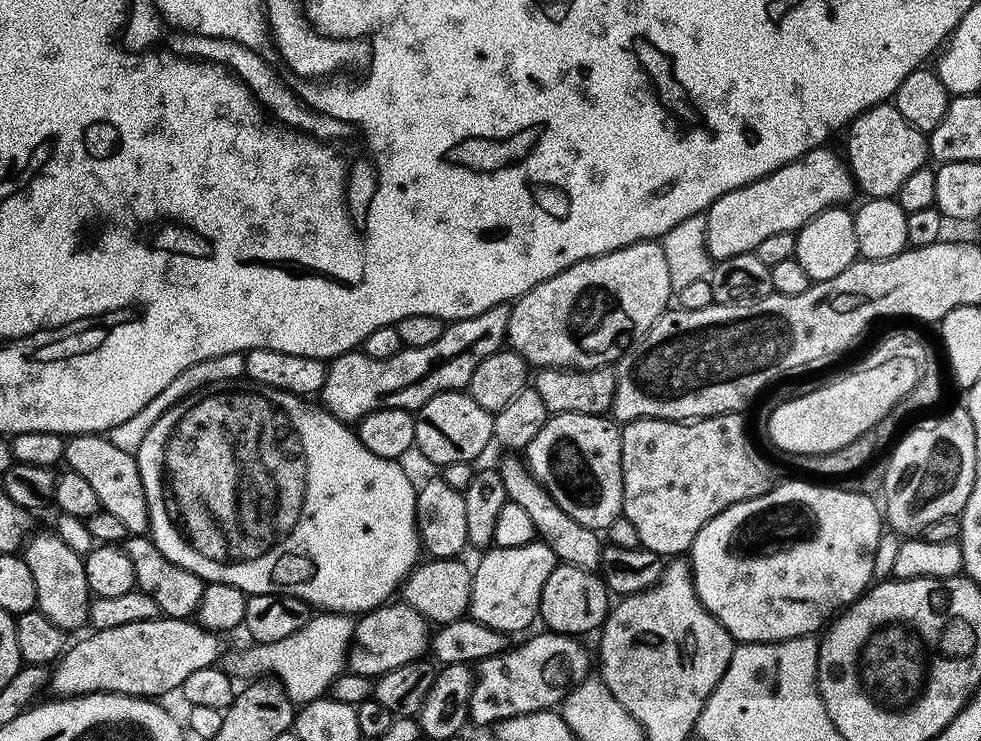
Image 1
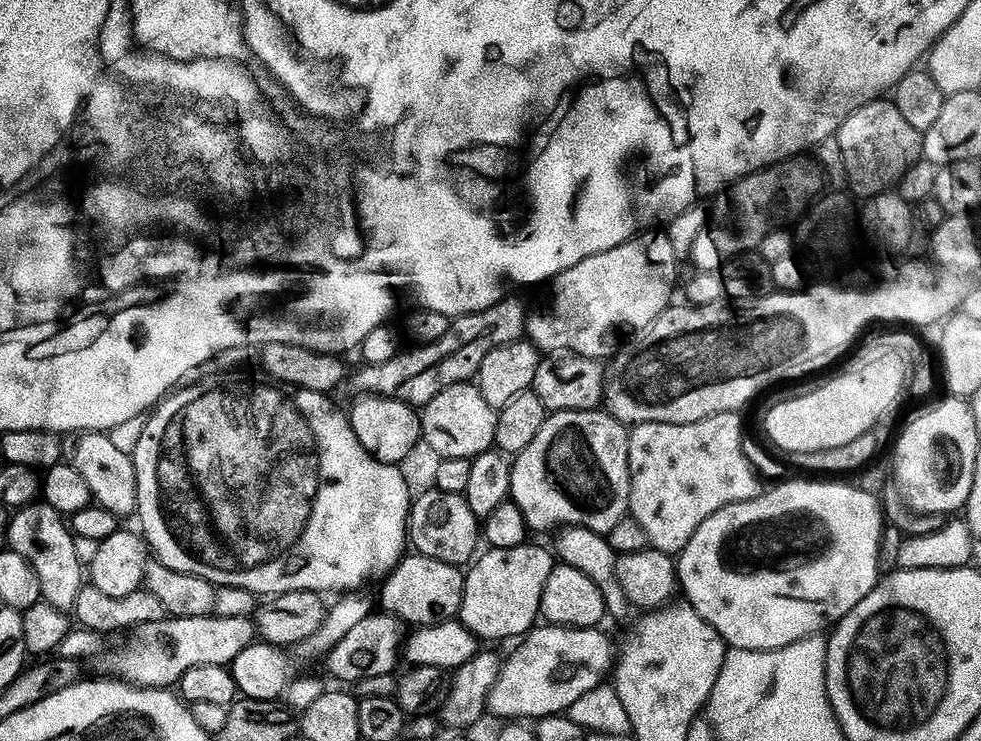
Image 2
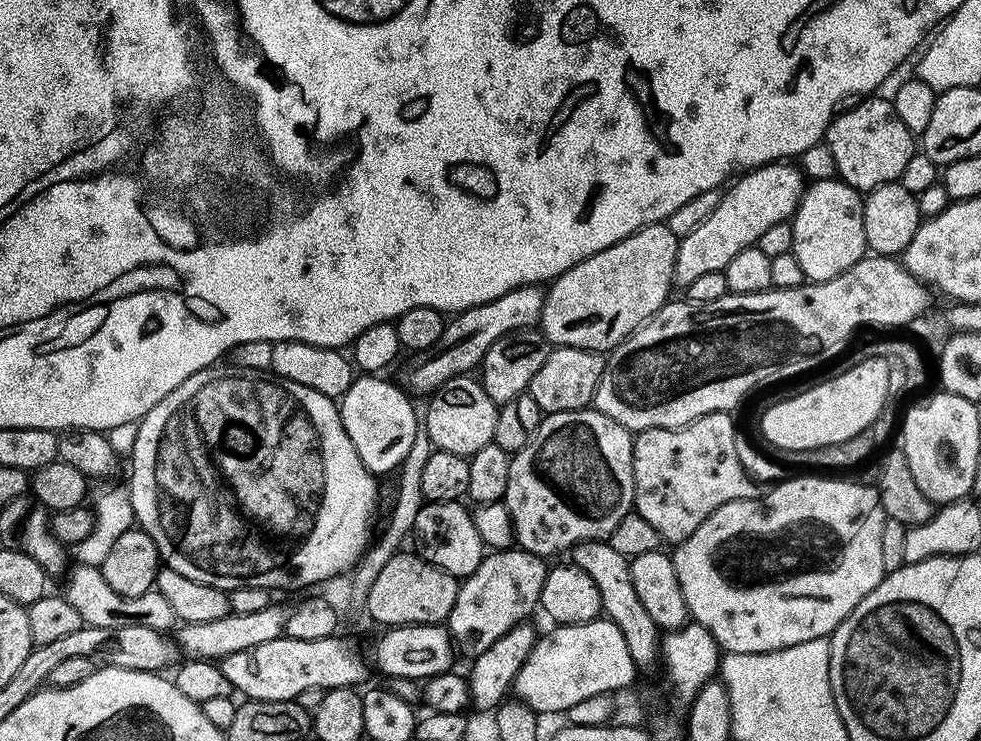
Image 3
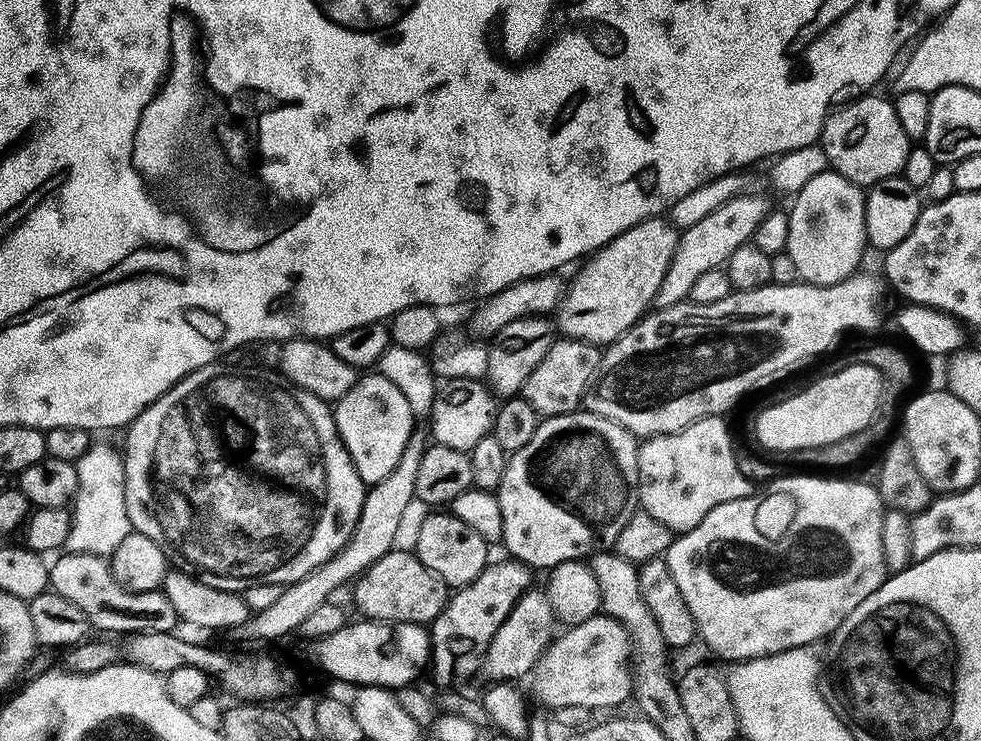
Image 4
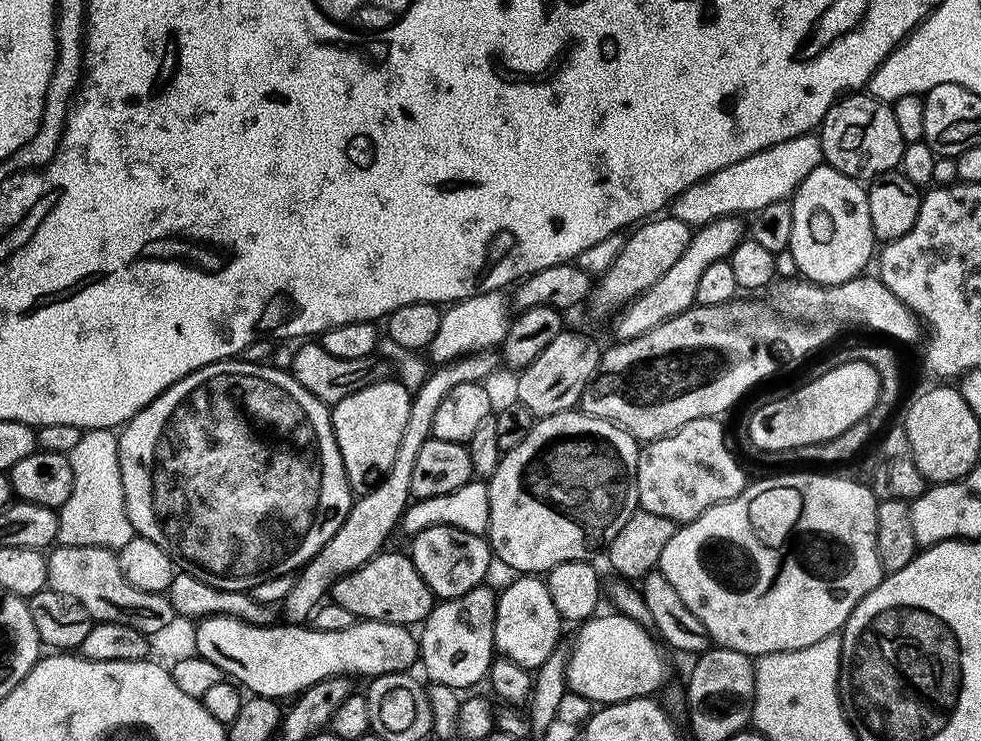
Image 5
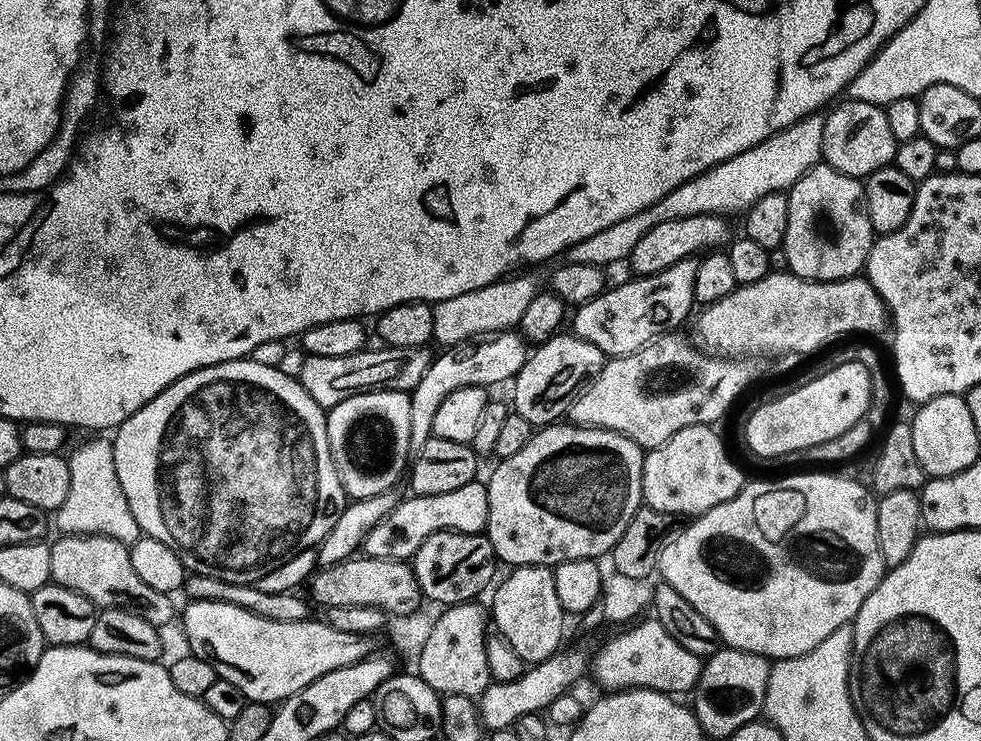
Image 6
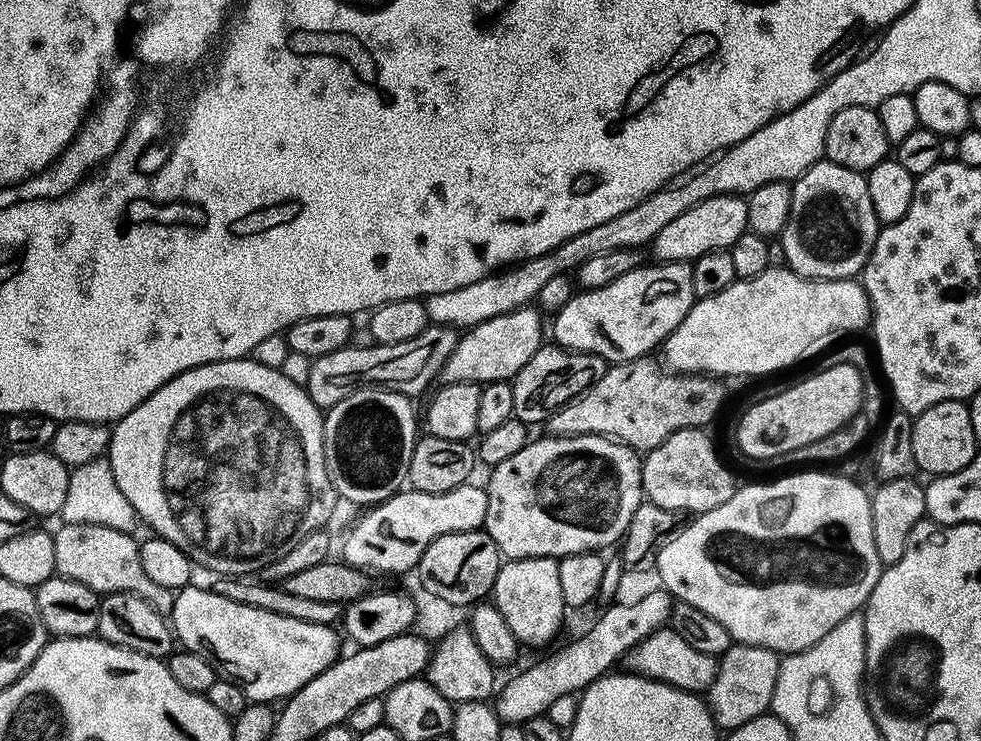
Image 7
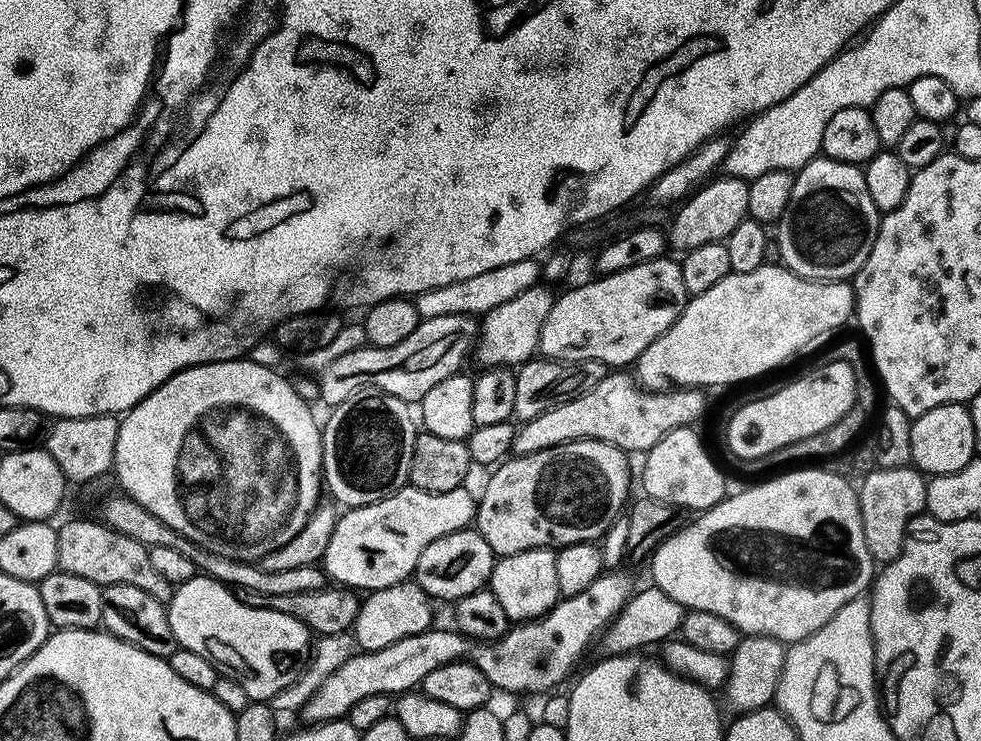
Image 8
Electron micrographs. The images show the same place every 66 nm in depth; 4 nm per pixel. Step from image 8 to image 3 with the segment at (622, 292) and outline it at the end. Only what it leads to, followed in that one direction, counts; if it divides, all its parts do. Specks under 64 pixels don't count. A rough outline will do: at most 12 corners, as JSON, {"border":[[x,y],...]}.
{"border":[[763,164],[679,237],[675,283],[724,271],[800,205],[801,169]]}

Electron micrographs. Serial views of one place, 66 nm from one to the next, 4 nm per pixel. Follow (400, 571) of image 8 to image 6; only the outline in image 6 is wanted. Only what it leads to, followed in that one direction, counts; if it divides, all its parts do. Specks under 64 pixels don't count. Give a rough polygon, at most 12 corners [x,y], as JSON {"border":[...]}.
{"border":[[479,479],[409,495],[370,530],[363,555],[408,562],[430,534],[483,533]]}

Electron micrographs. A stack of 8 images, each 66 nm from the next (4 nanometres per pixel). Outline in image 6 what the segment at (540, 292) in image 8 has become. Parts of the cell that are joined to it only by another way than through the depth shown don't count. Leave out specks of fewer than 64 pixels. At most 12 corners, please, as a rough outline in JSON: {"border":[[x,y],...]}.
{"border":[[494,332],[433,355],[408,393],[410,446],[432,434],[438,406],[462,386],[515,380],[529,345]]}

